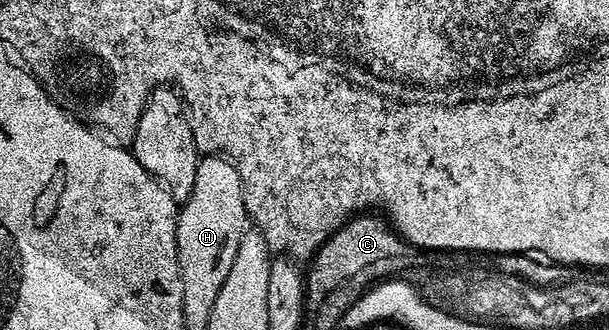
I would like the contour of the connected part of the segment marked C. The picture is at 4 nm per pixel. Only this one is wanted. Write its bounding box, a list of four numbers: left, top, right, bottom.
[304,212,417,311]

